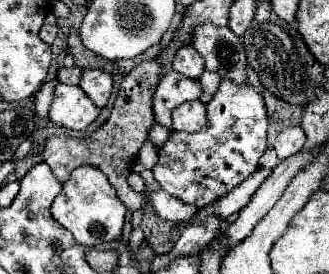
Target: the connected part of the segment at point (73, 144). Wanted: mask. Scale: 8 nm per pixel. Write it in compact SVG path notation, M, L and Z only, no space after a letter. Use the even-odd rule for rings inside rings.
M157 60L141 62L121 82L121 90L119 90L119 96L117 96L115 106L111 110L111 116L109 116L109 120L101 128L97 128L87 138L71 138L71 136L65 136L65 134L49 136L41 156L49 164L51 172L57 176L57 180L59 182L67 182L69 174L77 166L83 166L83 164L97 166L109 178L111 186L117 190L117 194L123 200L123 204L131 212L135 212L137 206L141 206L141 194L133 192L129 188L129 184L127 184L127 176L129 176L127 162L137 158L137 152L139 152L139 148L143 146L143 142L145 142L145 138L149 134L149 128L153 124L151 98L153 98L153 92L155 92L155 88L157 88L161 78L163 78L161 76L161 64Z

